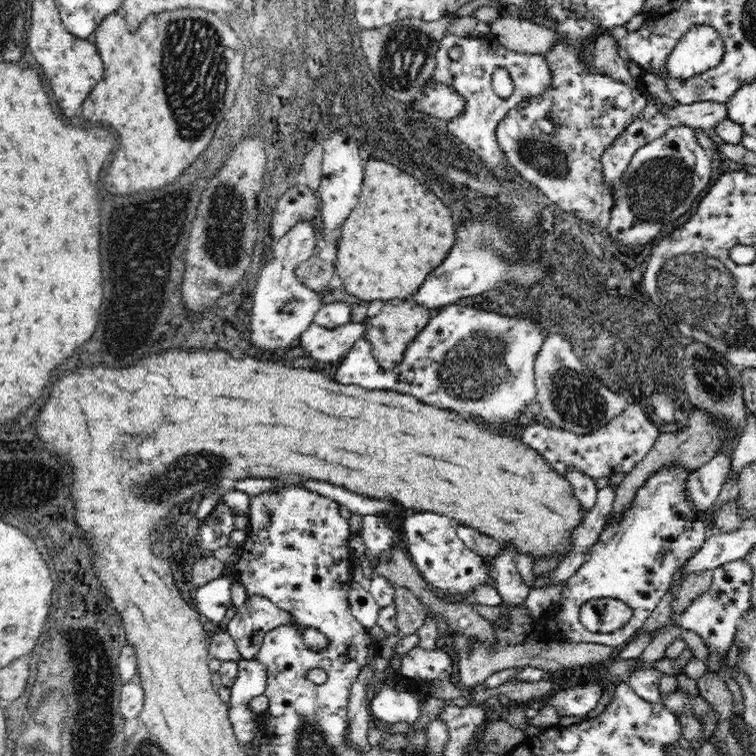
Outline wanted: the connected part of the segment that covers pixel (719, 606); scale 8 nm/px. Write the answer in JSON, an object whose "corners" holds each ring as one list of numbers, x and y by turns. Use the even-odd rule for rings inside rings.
{"corners":[[738,559,721,564,712,571,713,579,710,588,692,600,692,604,676,620,676,625,682,627,682,630,685,628,699,634,709,652,706,665,712,671,720,671,720,666,727,664,726,658,732,640,735,640,738,618,744,611,750,609,752,567,744,559]]}

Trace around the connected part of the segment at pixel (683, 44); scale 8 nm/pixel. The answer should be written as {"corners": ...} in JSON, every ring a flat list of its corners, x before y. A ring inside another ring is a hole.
{"corners":[[697,24,672,49,666,66,674,78,687,79,718,66,724,56,724,43,715,28]]}

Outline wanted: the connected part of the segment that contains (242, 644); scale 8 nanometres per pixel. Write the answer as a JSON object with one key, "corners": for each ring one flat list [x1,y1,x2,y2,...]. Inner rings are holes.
{"corners":[[262,595,247,597,227,625,227,631,244,659,252,659,262,644,263,635,289,621,286,611]]}

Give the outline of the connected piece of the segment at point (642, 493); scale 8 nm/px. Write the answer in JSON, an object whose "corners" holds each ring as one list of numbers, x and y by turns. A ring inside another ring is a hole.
{"corners":[[676,465,675,467,664,467,663,469,657,470,646,480,646,482,636,491,634,495,634,500,632,504,625,510,621,512,619,519,612,521,605,525,604,530,602,530,602,534,600,534,600,538,598,538,598,542,592,545,588,550,588,557,586,562,576,571,574,576,571,576,566,584,563,586,558,607,554,608,554,610,550,614,542,615,539,619,534,619,531,622,531,636,530,638,538,638,538,640,546,640,546,642,552,642,552,640,557,641,568,641,568,642,587,642,594,644,602,644,606,646,617,647,618,645,624,645,636,632,638,629,644,624,644,621,653,613,653,610,656,608,660,599,668,592,670,582,672,582,673,574,685,564,685,562,692,558,698,552,699,548,702,548,702,545,705,544,705,538,708,536,707,530,705,528,705,521,701,518,699,511,694,509,694,505,690,505,690,501,688,501,688,487,686,487,686,480,688,480,688,476,690,476,691,470,688,467,680,467,680,465],[606,598,611,598,611,600,621,601,624,605,628,605,631,608,631,619,622,626,621,629,614,630,614,632,592,632,583,626,581,618,580,618,580,610,581,606,585,605,586,602,592,600,605,600]]}

